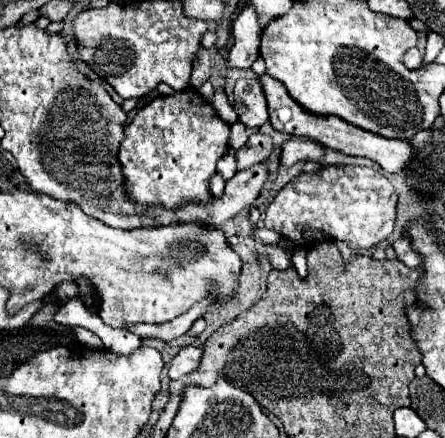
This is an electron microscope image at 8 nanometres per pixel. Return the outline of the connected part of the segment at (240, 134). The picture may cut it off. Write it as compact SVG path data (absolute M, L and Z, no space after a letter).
M235 122L231 126L231 148L239 150L243 148L243 144L247 142L247 132L245 132L245 124L243 122Z

